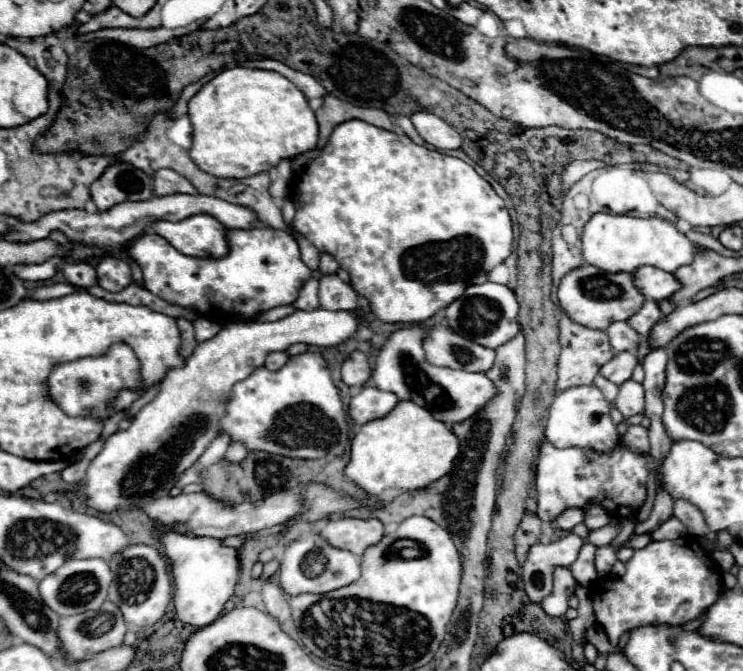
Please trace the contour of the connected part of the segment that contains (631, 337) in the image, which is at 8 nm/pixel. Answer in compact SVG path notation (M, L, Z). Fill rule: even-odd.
M625 321L611 323L607 327L607 335L611 347L617 351L635 351L641 343L641 335L635 329L631 329Z

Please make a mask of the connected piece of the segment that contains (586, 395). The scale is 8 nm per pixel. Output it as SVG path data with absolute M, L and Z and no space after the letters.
M577 385L555 395L549 407L545 437L555 447L581 447L593 451L611 451L619 443L619 433L611 421L609 403L595 385Z

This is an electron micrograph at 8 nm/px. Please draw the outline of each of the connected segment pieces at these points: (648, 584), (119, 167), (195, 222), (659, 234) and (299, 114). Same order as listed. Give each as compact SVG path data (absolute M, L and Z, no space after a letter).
M679 537L675 541L651 541L647 547L637 549L631 561L627 561L627 571L623 577L601 577L589 587L595 623L607 635L611 645L619 643L619 637L631 627L663 623L663 625L683 625L697 619L707 607L711 607L721 595L721 577L715 569L713 559L701 547L699 539Z
M117 161L91 185L91 197L99 211L107 211L123 201L143 201L151 197L153 179L141 169Z
M191 215L175 223L155 221L151 227L183 255L217 259L229 251L225 227L217 219L211 219L211 215Z
M595 213L583 233L583 259L589 265L595 265L603 271L635 271L641 265L653 265L667 273L675 273L679 267L689 265L695 257L695 245L677 231L677 227L661 217L629 217L629 215L613 215L613 213Z
M231 67L207 81L187 103L187 115L193 127L191 159L199 169L227 177L243 179L275 167L281 159L293 159L317 143L315 113L303 93L275 71Z

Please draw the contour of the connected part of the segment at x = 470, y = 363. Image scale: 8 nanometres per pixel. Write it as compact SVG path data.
M431 325L423 337L425 359L437 367L489 371L495 361L495 351L487 349L445 325Z

